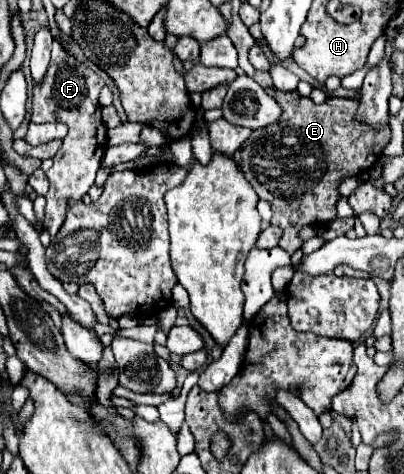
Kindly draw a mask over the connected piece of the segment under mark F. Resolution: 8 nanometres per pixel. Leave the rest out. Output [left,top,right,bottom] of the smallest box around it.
[33,43,107,237]

